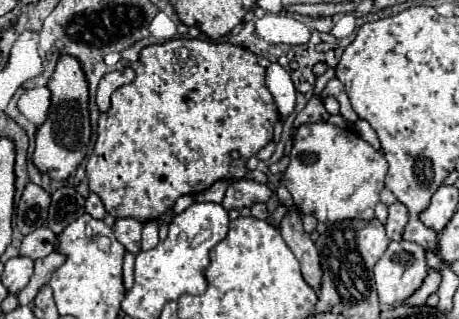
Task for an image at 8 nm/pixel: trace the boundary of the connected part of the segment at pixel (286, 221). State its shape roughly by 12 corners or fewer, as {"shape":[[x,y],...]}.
{"shape":[[288,209],[280,233],[296,255],[306,283],[318,291],[318,249],[302,229],[302,217]]}

